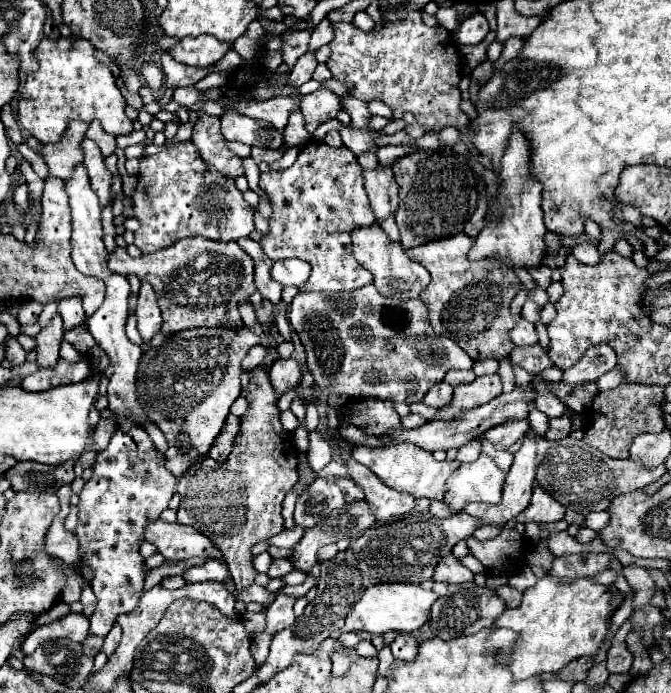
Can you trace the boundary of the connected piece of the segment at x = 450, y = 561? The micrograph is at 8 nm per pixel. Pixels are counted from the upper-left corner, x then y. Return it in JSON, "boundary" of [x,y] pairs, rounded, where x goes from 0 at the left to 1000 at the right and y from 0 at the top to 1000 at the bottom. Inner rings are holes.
{"boundary":[[[674,799],[665,802],[647,823],[647,837],[650,840],[665,840],[665,843],[692,843],[692,840],[703,840],[706,828],[689,817]]]}

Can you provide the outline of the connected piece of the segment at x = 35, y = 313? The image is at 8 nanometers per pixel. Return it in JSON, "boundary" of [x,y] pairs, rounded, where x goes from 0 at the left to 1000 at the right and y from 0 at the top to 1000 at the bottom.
{"boundary":[[[33,436],[30,450],[27,450],[27,465],[30,468],[57,465],[57,456],[60,456],[63,444],[66,444],[66,439],[60,439],[60,436]]]}

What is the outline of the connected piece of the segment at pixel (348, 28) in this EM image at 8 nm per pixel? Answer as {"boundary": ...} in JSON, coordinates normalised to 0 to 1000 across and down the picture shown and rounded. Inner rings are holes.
{"boundary":[[[608,17],[605,29],[593,29],[584,35],[572,35],[566,46],[542,46],[531,40],[528,35],[498,35],[501,55],[492,61],[495,84],[486,89],[495,113],[510,118],[528,141],[539,147],[566,144],[581,159],[596,156],[599,162],[617,165],[617,173],[632,185],[632,190],[656,190],[665,182],[694,182],[697,167],[686,159],[686,87],[683,72],[677,66],[674,49],[668,43],[656,40],[638,40],[629,26],[629,17]]]}

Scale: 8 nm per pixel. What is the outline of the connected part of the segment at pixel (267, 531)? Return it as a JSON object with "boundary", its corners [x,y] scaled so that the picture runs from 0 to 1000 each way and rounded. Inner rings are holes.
{"boundary":[[[390,528],[373,537],[367,577],[370,592],[361,600],[343,658],[334,667],[301,661],[265,693],[265,713],[271,722],[265,756],[289,759],[319,779],[340,811],[352,848],[367,848],[379,840],[382,823],[373,817],[373,791],[423,765],[417,742],[420,722],[444,693],[444,658],[435,655],[441,646],[432,638],[432,623],[420,618],[411,571]]]}

